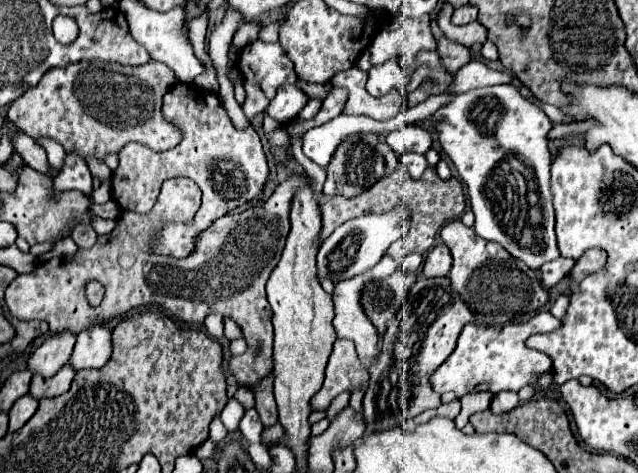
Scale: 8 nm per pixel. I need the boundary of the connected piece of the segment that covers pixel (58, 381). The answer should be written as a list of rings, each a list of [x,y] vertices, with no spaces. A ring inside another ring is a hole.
[[[63,365],[59,369],[59,373],[53,375],[53,377],[49,377],[49,379],[43,379],[41,375],[37,375],[37,377],[31,379],[29,395],[37,397],[39,401],[45,399],[45,397],[57,397],[57,395],[65,393],[71,387],[73,375],[75,375],[75,371],[69,365]]]

